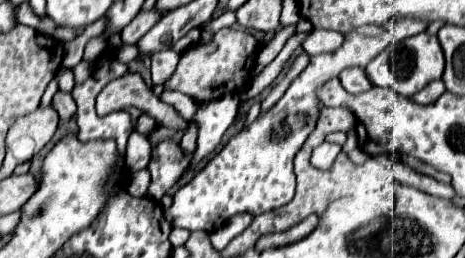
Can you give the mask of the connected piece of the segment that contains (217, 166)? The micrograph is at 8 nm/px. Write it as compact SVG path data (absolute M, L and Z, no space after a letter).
M403 17L385 25L357 27L355 31L349 31L345 35L345 41L337 51L311 57L307 69L289 85L285 95L269 111L261 111L249 127L235 133L229 143L173 195L173 203L163 211L163 217L171 223L171 227L215 233L227 219L239 213L251 213L253 217L257 217L289 203L295 193L293 157L305 143L307 135L313 131L315 119L319 117L319 101L315 101L315 89L319 89L327 79L337 77L343 67L367 67L367 63L375 55L379 55L383 47L423 33L427 27L429 21L413 17Z

